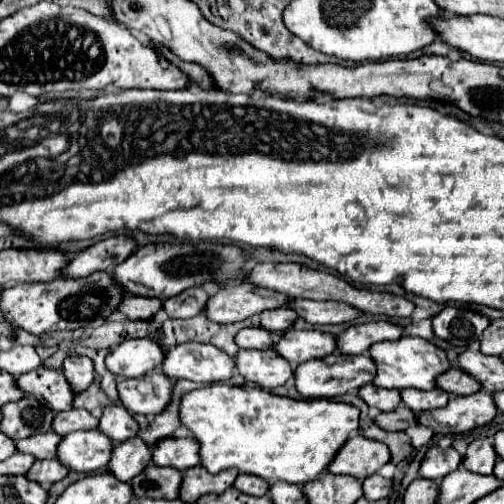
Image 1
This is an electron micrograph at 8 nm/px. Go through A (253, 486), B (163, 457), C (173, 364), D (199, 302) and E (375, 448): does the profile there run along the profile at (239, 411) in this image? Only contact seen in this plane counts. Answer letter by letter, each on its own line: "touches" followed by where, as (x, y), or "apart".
A: touches (256, 476)
B: touches (199, 449)
C: touches (214, 382)
D: apart
E: touches (338, 451)

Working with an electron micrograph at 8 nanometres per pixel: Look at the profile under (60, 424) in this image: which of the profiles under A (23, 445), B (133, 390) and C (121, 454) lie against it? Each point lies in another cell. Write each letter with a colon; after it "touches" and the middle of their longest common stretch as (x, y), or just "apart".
A: touches (56, 432)
B: apart
C: apart

